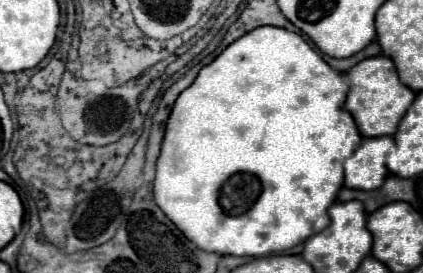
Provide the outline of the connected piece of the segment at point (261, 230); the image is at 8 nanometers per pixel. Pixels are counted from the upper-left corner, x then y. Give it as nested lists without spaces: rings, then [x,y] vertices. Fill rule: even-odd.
[[[257,27],[245,33],[241,39],[233,41],[217,59],[205,65],[197,73],[193,85],[187,87],[177,97],[167,121],[161,155],[157,159],[155,189],[153,189],[155,203],[181,229],[181,233],[203,251],[211,251],[219,255],[263,257],[269,253],[281,253],[285,249],[291,249],[303,243],[309,235],[315,235],[317,231],[321,231],[321,227],[325,227],[325,223],[329,223],[327,209],[335,201],[337,191],[343,185],[343,161],[357,149],[361,141],[361,135],[353,117],[349,115],[349,111],[343,109],[347,91],[349,91],[347,77],[339,71],[333,71],[301,35],[281,27]]]

